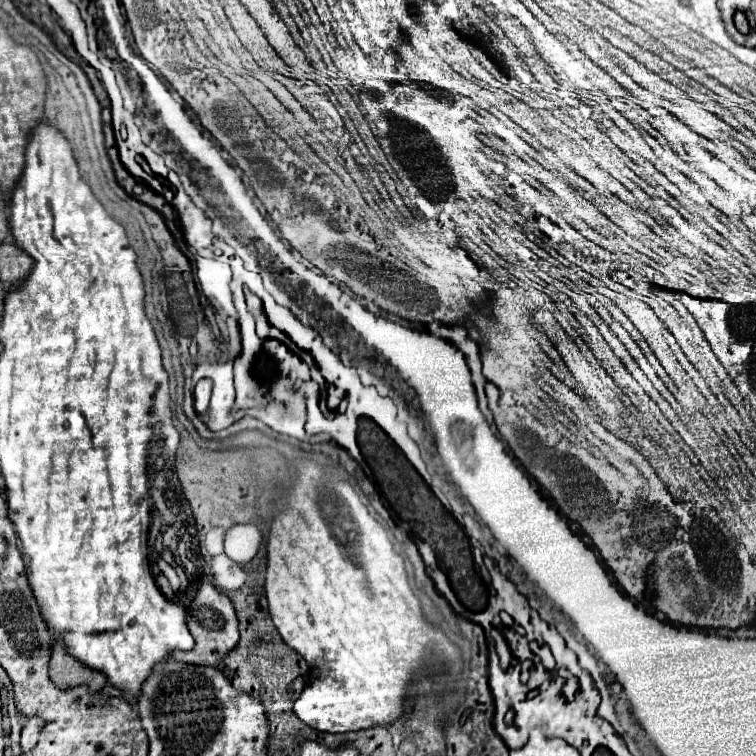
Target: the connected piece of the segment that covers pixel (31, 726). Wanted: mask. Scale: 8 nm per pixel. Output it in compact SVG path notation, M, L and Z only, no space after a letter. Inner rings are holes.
M28 718L26 720L26 726L22 728L22 740L20 740L20 746L22 746L22 752L28 752L30 748L36 746L36 740L38 740L38 734L42 730L42 720L40 718Z

